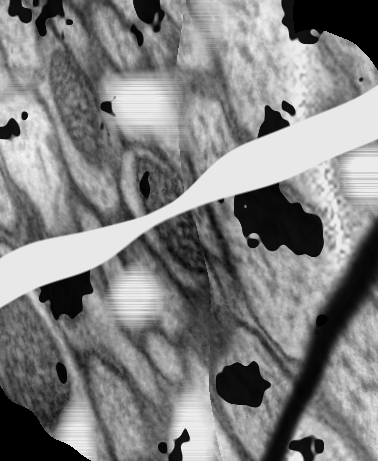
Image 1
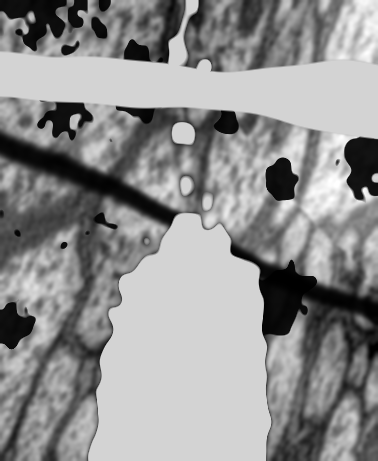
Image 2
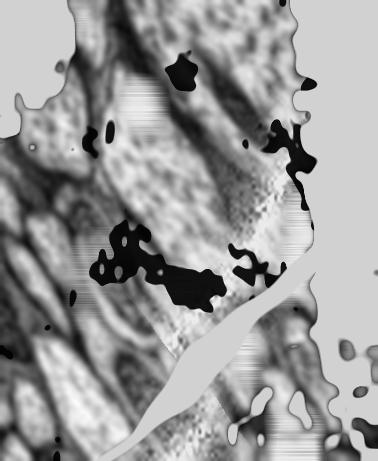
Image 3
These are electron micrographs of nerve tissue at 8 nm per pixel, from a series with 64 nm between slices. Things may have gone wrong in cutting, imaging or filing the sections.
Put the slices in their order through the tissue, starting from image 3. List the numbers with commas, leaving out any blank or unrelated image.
3, 1, 2

